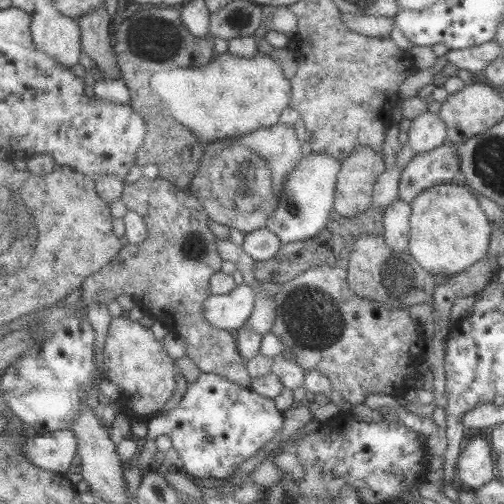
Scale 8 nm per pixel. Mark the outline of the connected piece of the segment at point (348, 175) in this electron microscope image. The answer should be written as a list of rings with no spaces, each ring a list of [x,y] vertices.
[[[359,146],[341,161],[333,210],[341,217],[366,212],[373,202],[377,178],[384,173],[384,157],[369,147]]]

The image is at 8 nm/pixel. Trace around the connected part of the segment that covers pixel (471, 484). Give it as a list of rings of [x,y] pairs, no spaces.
[[[480,435],[470,438],[459,456],[455,481],[459,487],[474,490],[494,478],[495,458],[491,444]]]

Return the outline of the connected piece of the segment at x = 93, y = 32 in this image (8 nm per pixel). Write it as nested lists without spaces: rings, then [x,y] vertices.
[[[105,4],[94,12],[81,16],[78,21],[82,29],[83,52],[94,60],[106,78],[118,80],[124,76],[110,44],[110,15]]]

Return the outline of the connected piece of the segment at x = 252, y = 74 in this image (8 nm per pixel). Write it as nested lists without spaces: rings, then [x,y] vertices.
[[[257,51],[252,58],[244,58],[226,52],[216,55],[212,62],[204,66],[168,70],[162,78],[162,100],[168,104],[167,111],[172,117],[193,133],[198,143],[206,147],[210,143],[248,135],[254,130],[272,127],[278,123],[282,112],[290,107],[291,81],[284,77],[280,63],[269,55]]]

